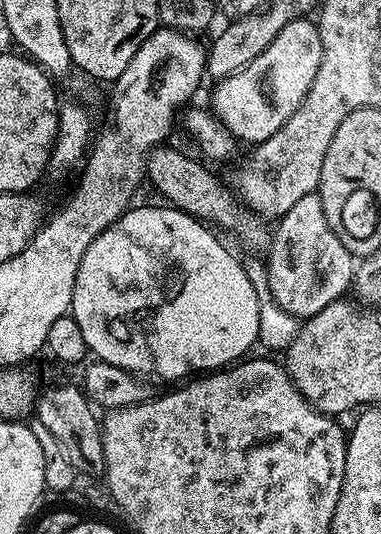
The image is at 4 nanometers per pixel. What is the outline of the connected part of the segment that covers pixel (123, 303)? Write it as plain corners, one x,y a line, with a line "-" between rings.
134,206
91,241
75,273
73,319
79,321
83,341
100,362
130,373
154,371
165,379
184,380
194,373
228,368
248,356
253,343
255,347
258,342
259,297
255,297
255,285
247,277
244,262
237,260
206,224
177,207
160,206

